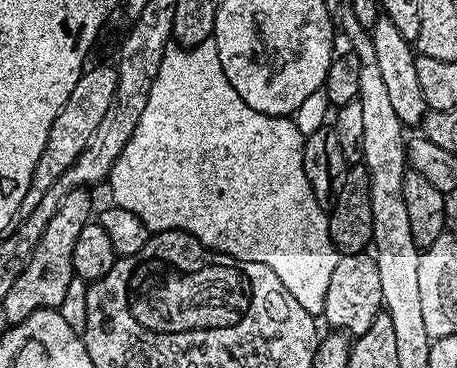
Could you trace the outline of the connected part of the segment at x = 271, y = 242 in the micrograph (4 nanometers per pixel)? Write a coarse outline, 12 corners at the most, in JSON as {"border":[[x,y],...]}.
{"border":[[170,44],[107,179],[151,232],[324,315],[339,252],[303,130]]}

